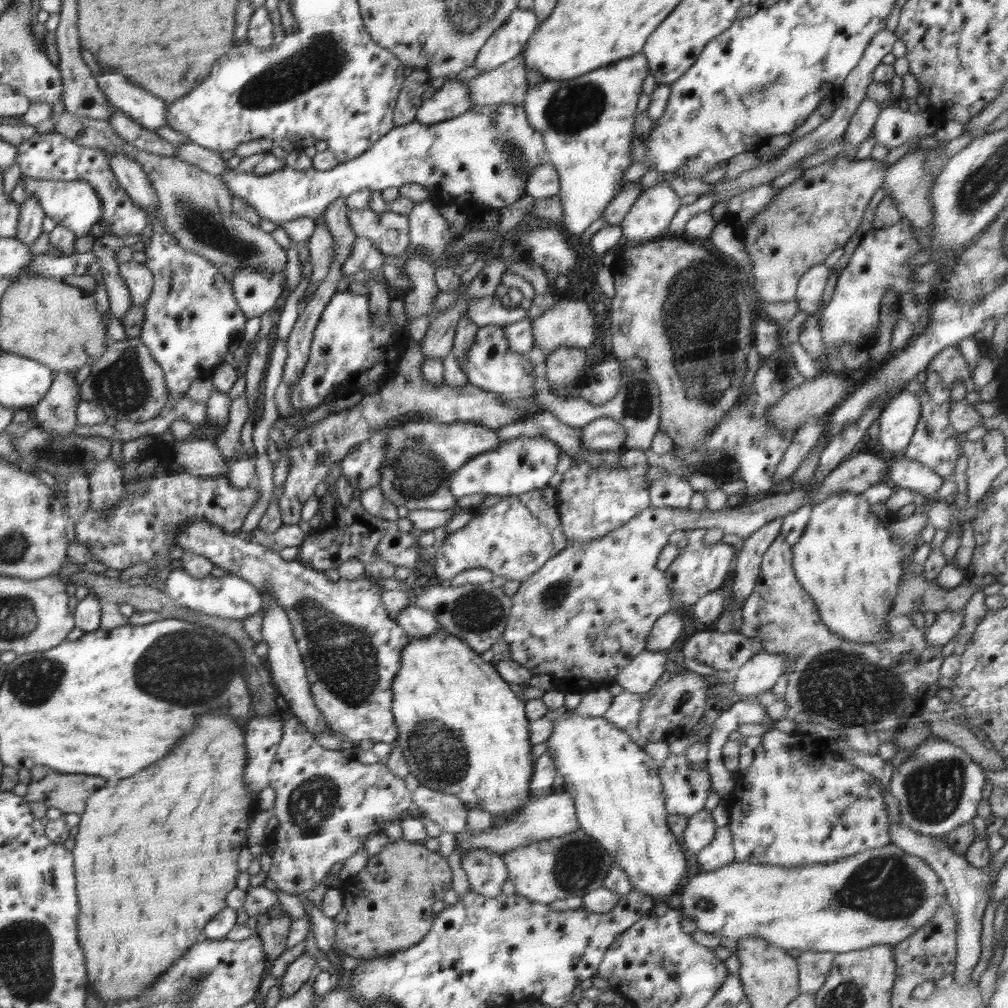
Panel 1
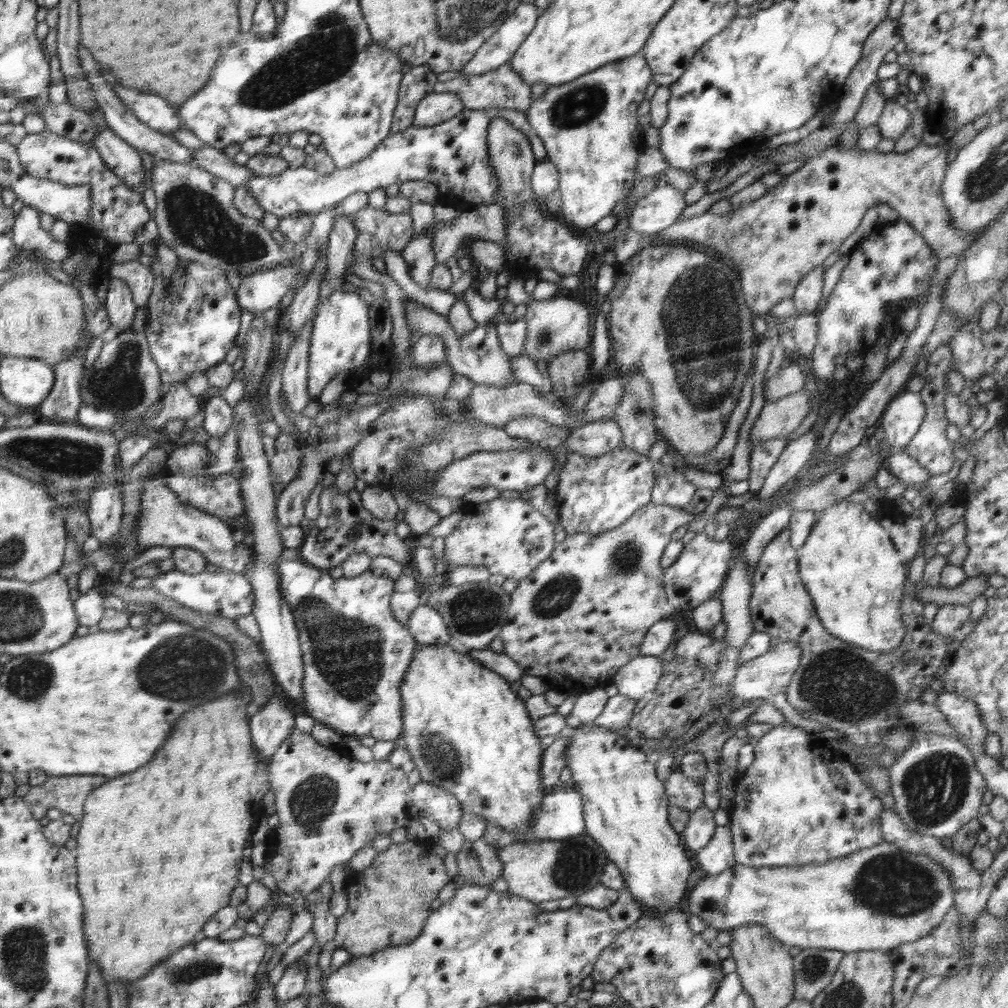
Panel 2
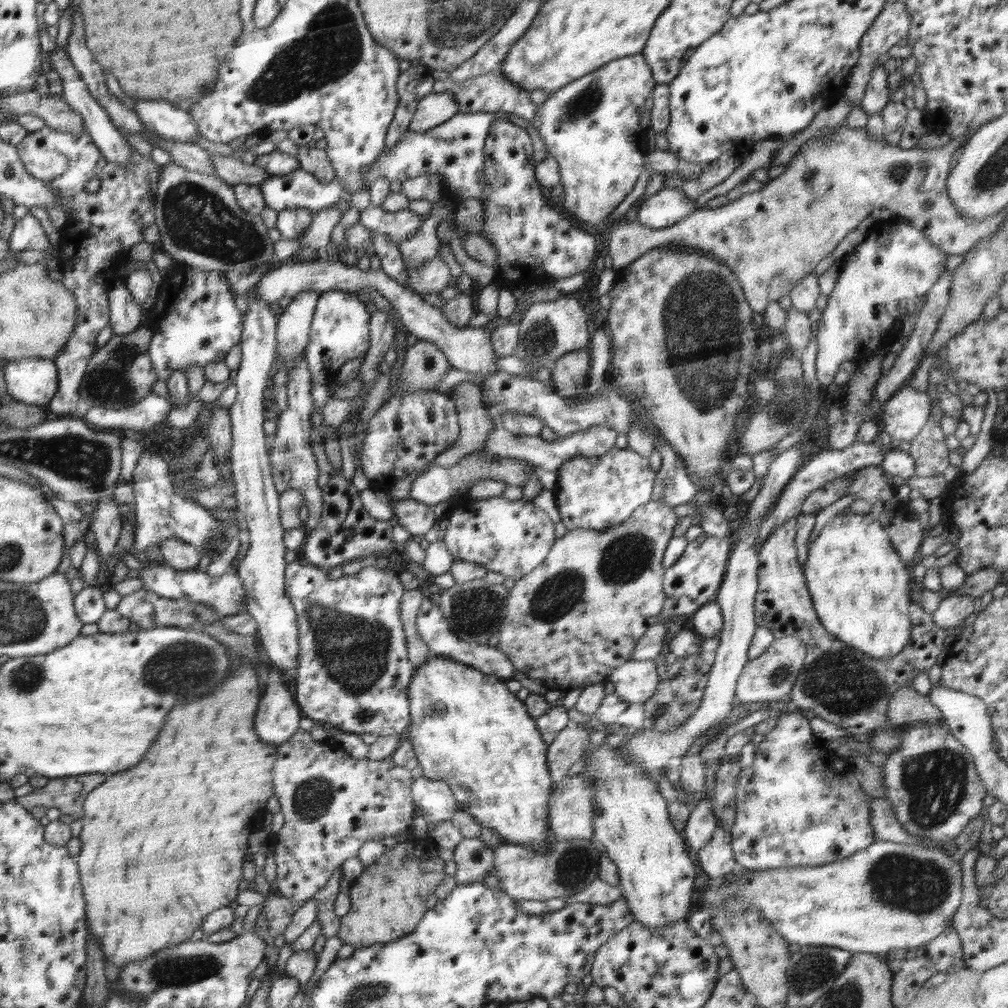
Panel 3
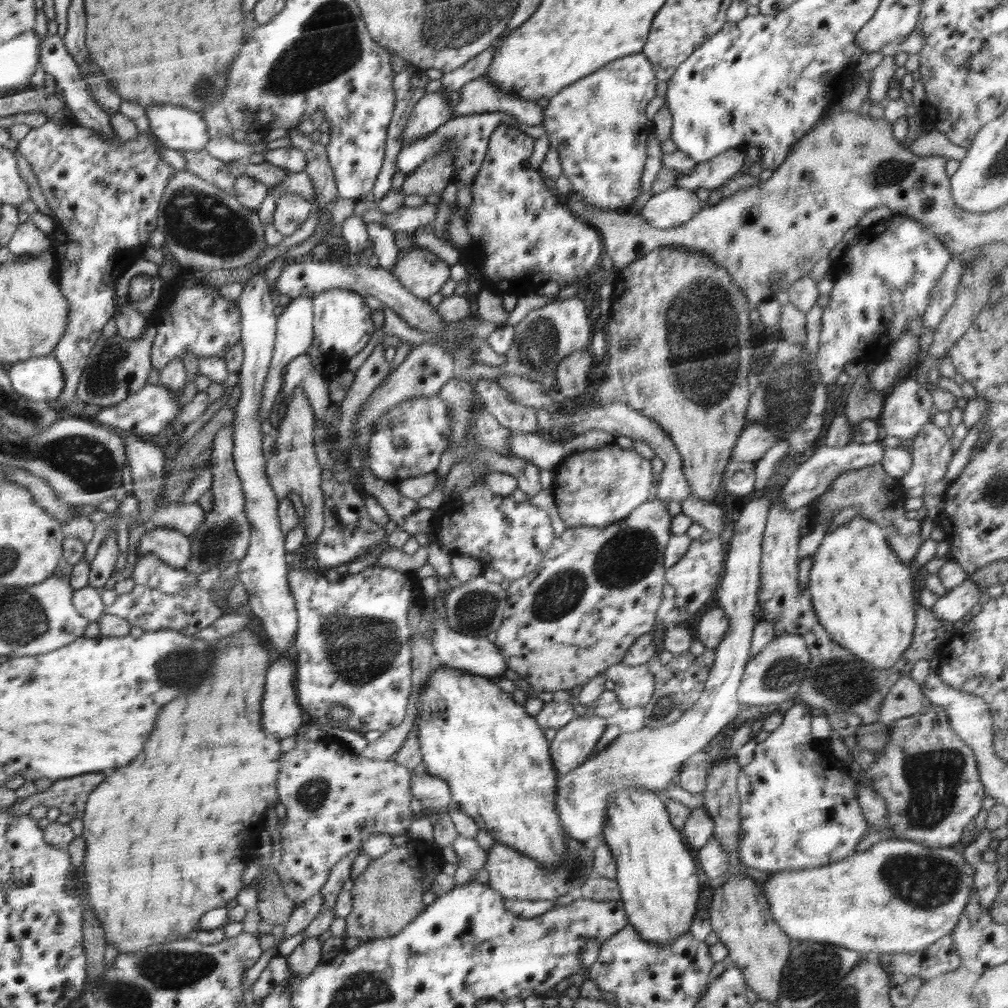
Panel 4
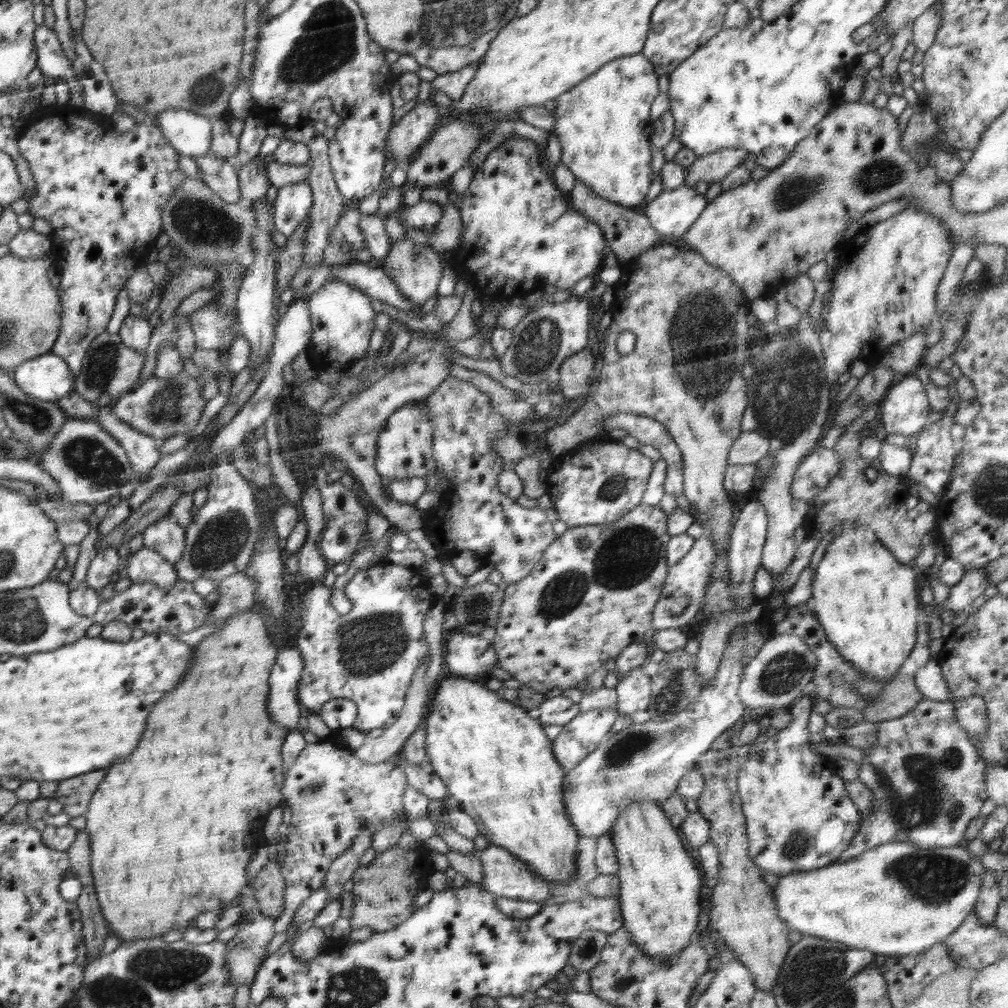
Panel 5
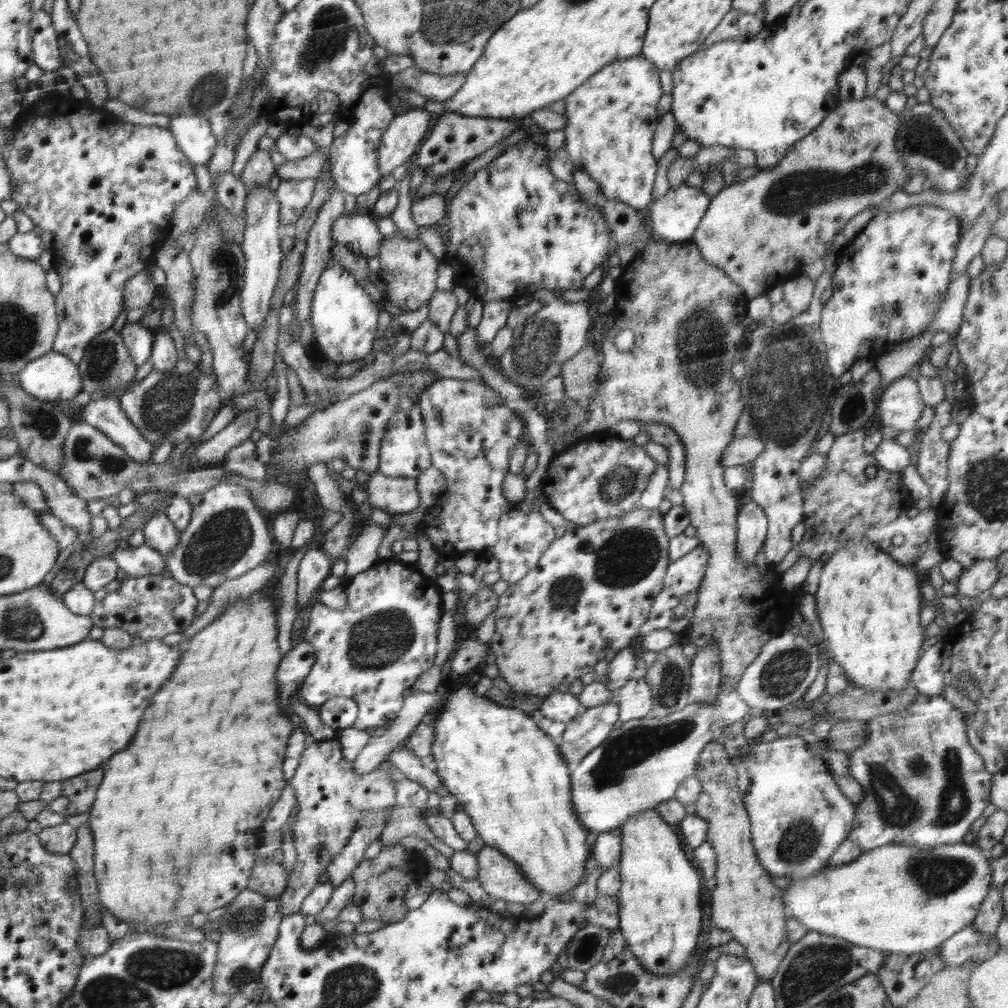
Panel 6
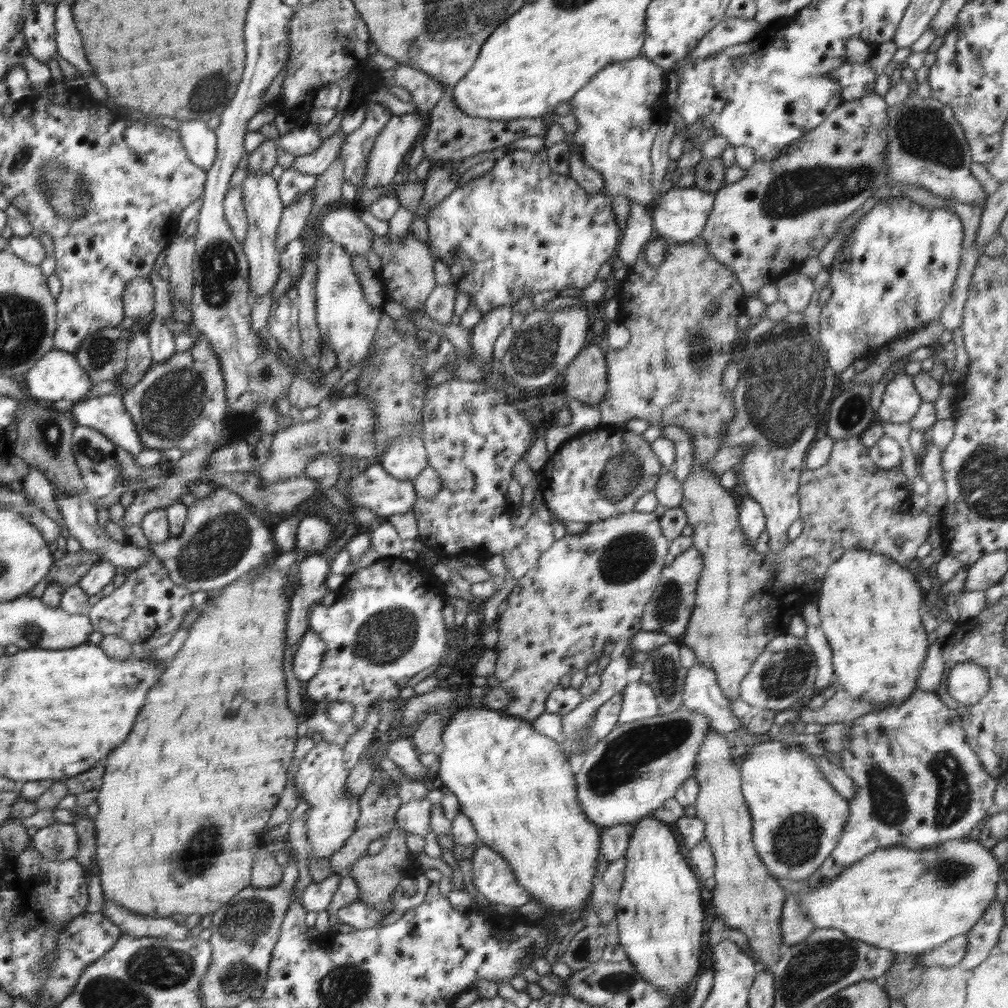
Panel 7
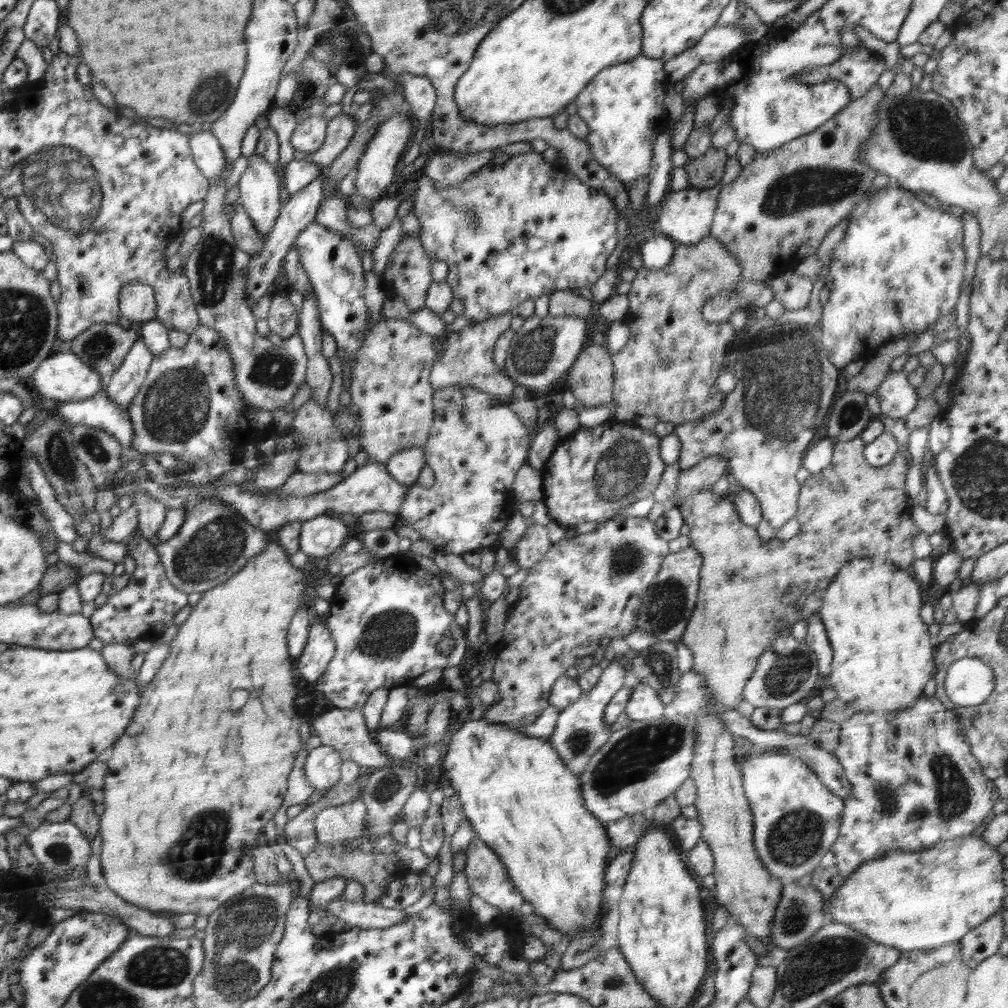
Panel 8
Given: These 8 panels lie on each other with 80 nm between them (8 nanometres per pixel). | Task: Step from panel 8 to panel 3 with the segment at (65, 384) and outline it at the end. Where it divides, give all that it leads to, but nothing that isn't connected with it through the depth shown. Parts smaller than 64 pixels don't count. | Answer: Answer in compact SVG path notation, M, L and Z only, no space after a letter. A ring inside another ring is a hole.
M30 358L4 362L4 377L9 395L14 397L14 400L25 402L32 405L32 402L38 402L40 405L45 405L57 392L60 386L60 373L57 369L55 360L48 358Z

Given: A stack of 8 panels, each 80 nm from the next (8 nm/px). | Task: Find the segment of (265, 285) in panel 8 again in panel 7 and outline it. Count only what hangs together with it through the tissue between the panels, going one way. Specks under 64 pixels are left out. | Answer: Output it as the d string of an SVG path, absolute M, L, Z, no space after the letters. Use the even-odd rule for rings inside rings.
M313 190L301 196L294 204L289 204L289 207L283 210L275 238L275 245L279 254L286 248L288 242L299 238L308 218L310 218L312 203Z

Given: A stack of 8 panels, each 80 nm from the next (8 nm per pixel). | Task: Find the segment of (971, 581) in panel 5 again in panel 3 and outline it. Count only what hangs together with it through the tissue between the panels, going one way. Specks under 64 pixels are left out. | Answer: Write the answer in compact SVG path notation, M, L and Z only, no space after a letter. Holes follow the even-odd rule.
M953 592L946 595L933 612L933 621L940 628L956 628L963 620L975 612L978 598Z

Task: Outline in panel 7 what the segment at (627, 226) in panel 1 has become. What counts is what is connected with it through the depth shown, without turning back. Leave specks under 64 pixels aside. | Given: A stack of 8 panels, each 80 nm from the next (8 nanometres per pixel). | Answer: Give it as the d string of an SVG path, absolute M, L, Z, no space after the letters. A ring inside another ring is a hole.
M696 186L677 187L660 195L656 201L656 208L652 212L653 231L655 236L666 239L673 244L687 243L700 237L708 222L708 215L713 207L714 192L703 191Z

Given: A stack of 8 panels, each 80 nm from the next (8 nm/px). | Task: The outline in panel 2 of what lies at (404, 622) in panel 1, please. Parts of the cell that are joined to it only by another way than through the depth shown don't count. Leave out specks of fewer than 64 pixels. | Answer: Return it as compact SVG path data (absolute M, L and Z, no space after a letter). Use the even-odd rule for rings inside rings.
M418 605L407 620L411 637L422 645L450 645L452 633L443 616L428 605Z

